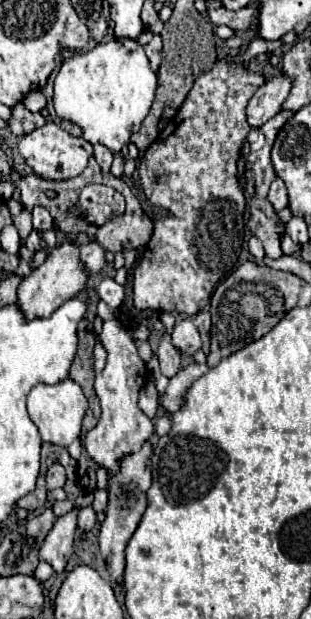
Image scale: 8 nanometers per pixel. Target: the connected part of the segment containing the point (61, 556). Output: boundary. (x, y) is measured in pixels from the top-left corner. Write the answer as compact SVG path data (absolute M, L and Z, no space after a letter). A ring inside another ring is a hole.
M72 508L68 514L64 514L62 518L56 520L56 524L48 532L48 536L46 536L46 540L44 540L44 544L38 552L40 560L50 562L50 566L54 566L54 568L60 568L60 570L56 570L56 574L64 572L64 564L68 562L70 554L74 552L72 544L74 544L74 530L76 530L78 510L80 508ZM70 536L72 536L72 540L70 540Z

